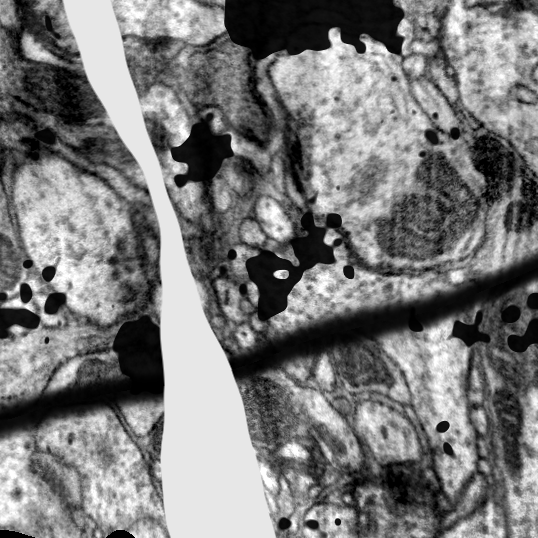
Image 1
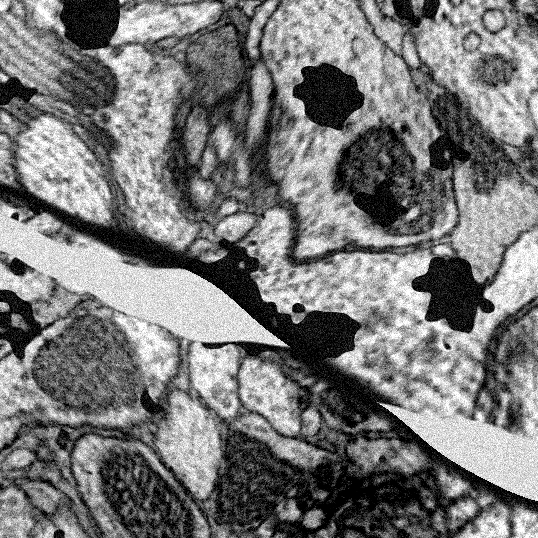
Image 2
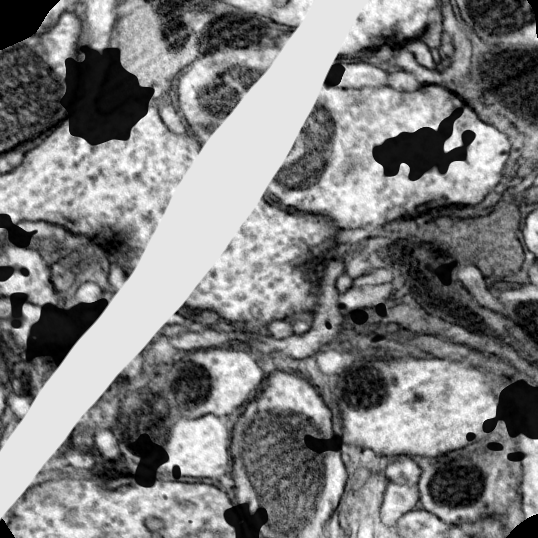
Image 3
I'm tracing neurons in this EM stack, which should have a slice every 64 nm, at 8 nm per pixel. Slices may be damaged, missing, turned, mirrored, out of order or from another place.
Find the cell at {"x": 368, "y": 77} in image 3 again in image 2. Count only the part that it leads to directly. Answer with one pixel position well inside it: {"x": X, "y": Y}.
{"x": 386, "y": 30}

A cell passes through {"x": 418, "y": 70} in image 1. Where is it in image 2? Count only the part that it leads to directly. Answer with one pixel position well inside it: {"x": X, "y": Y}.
{"x": 387, "y": 7}

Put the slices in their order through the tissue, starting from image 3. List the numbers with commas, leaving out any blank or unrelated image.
3, 1, 2

